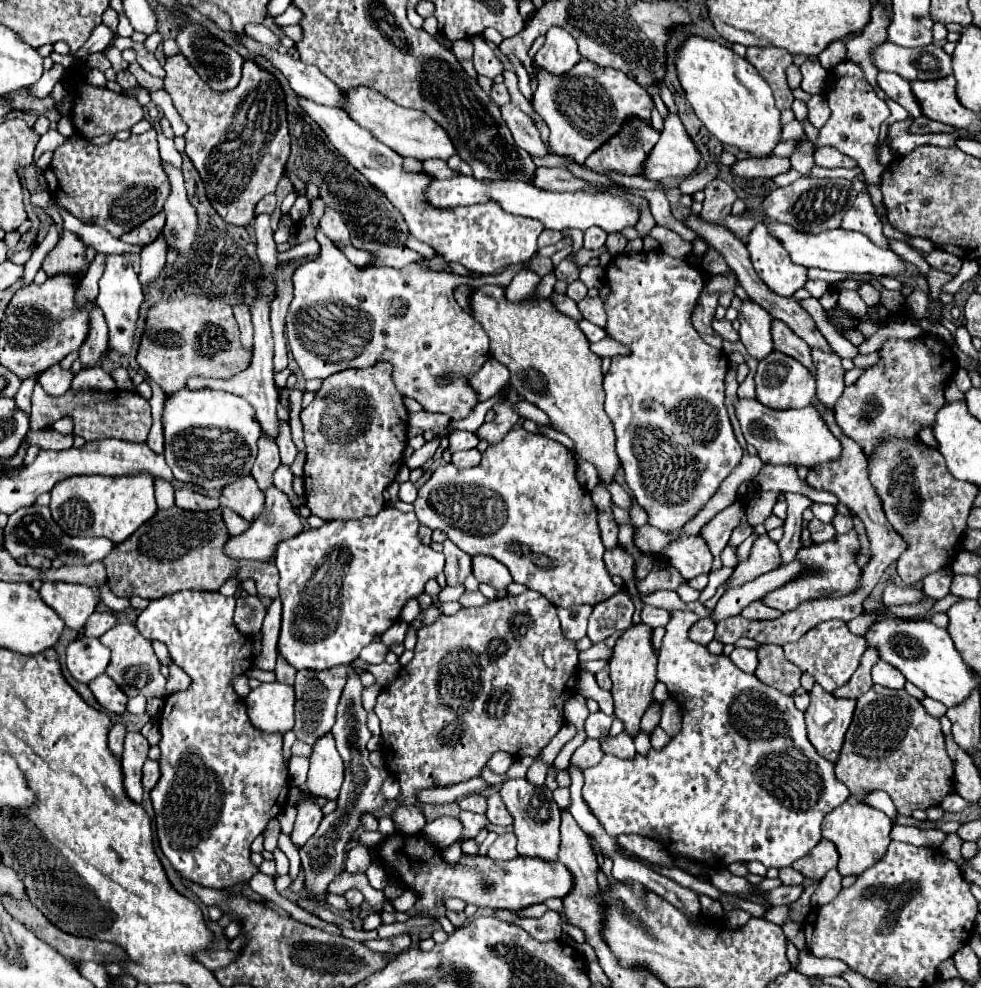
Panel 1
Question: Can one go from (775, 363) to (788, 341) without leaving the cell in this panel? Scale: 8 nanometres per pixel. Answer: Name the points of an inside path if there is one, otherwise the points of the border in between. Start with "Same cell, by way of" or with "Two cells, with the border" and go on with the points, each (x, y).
Two cells, with the border (774, 350), (779, 350), (788, 356), (792, 356), (792, 358), (798, 360), (800, 364), (803, 364), (814, 373)

